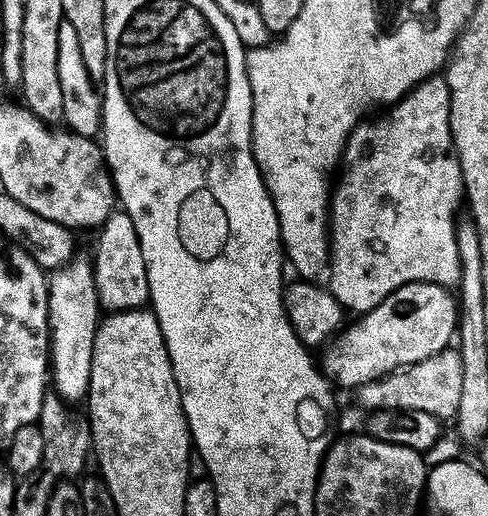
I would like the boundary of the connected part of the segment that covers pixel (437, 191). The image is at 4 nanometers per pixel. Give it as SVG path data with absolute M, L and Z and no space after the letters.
M442 74L430 75L383 113L388 115L360 121L347 138L341 174L334 184L329 204L329 290L348 312L373 310L406 283L433 282L454 288L463 271L459 239L455 236L455 214L459 203L461 207L464 202L465 192L447 120L450 104L446 78Z

